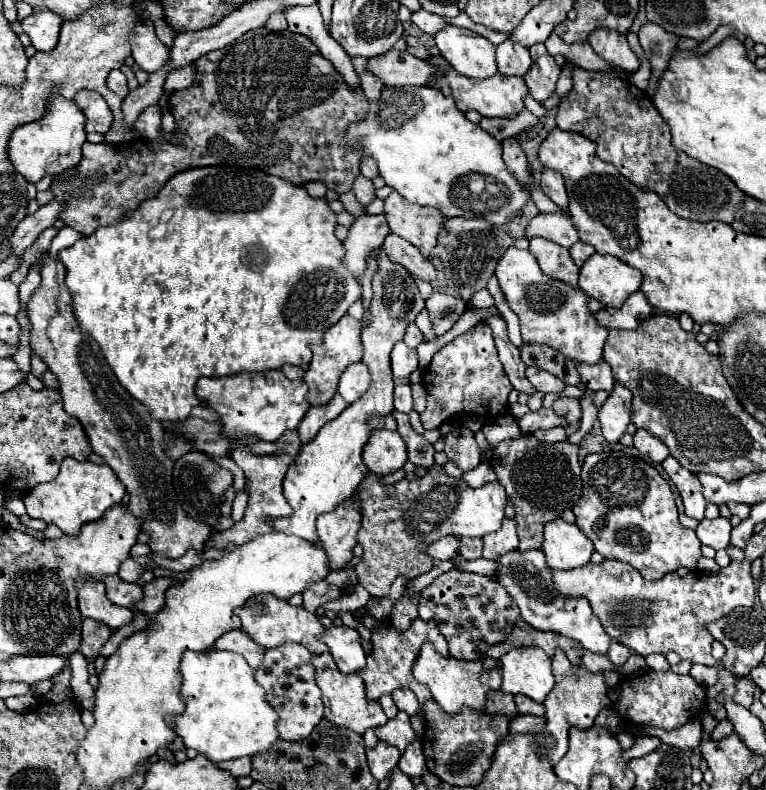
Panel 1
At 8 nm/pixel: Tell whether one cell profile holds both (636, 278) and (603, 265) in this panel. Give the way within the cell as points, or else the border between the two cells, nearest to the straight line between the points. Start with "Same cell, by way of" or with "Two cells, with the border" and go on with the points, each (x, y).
Same cell, by way of (617, 276)

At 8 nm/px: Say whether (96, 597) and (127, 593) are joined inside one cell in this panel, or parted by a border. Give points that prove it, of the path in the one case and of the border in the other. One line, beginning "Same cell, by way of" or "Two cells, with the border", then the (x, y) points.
Two cells, with the border (103, 582), (105, 584), (107, 597), (116, 606), (129, 608), (130, 610), (133, 610), (135, 612)

